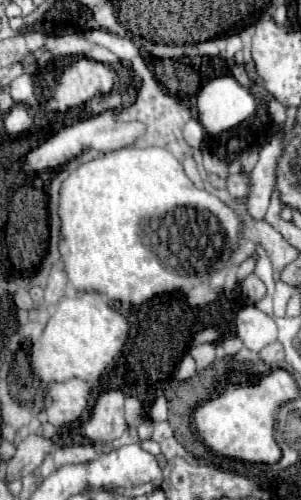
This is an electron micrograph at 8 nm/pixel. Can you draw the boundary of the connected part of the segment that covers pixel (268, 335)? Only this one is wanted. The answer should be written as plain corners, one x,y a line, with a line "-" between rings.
253,304
239,310
235,324
237,324
237,336
253,352
259,352
261,348
277,340
275,322
265,312
257,310

